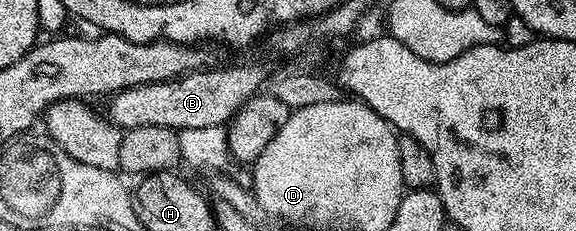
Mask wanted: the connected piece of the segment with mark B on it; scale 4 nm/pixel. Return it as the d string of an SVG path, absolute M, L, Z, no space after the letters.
M238 64L232 68L215 66L200 72L189 72L177 80L165 80L126 88L109 97L111 124L125 130L136 126L164 126L181 130L197 130L203 126L226 126L238 113L240 106L263 91L268 71L262 64Z

